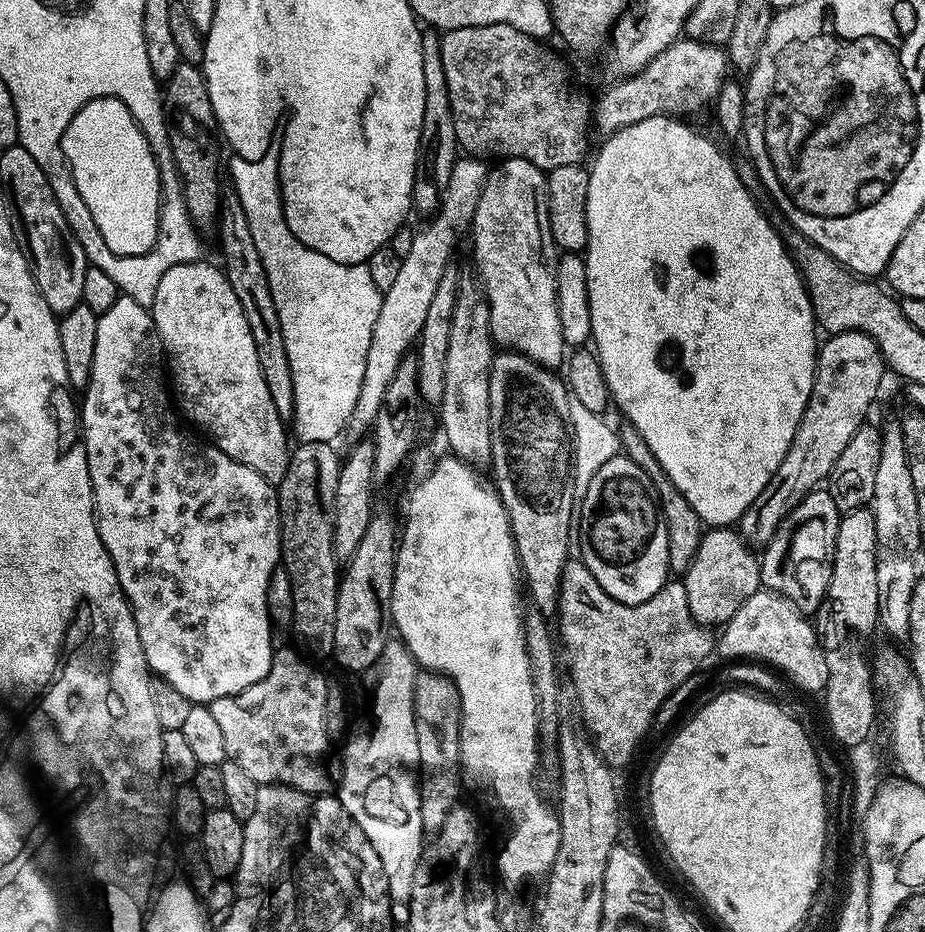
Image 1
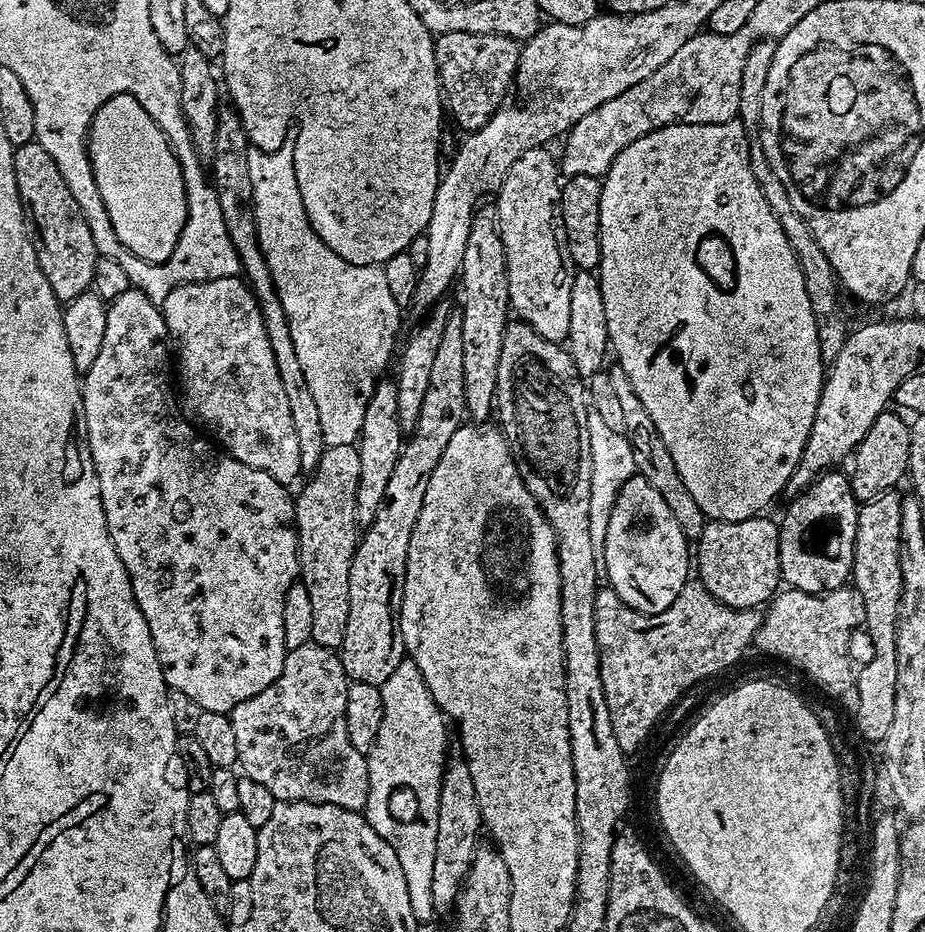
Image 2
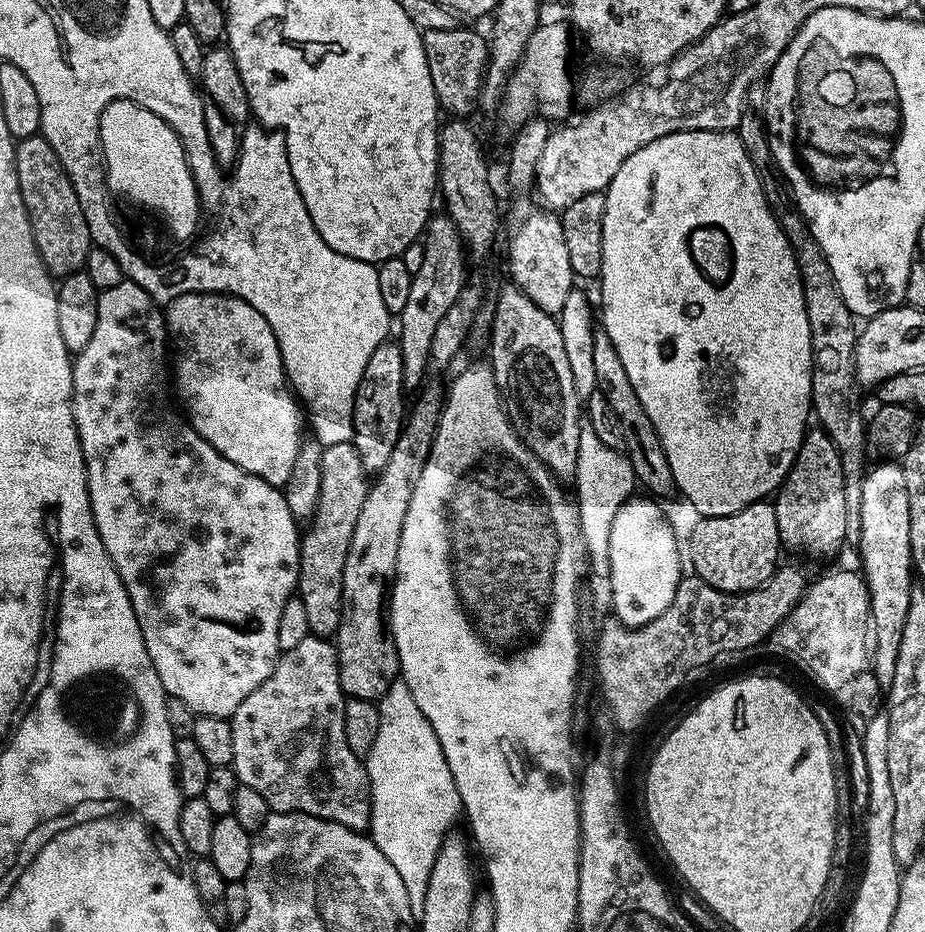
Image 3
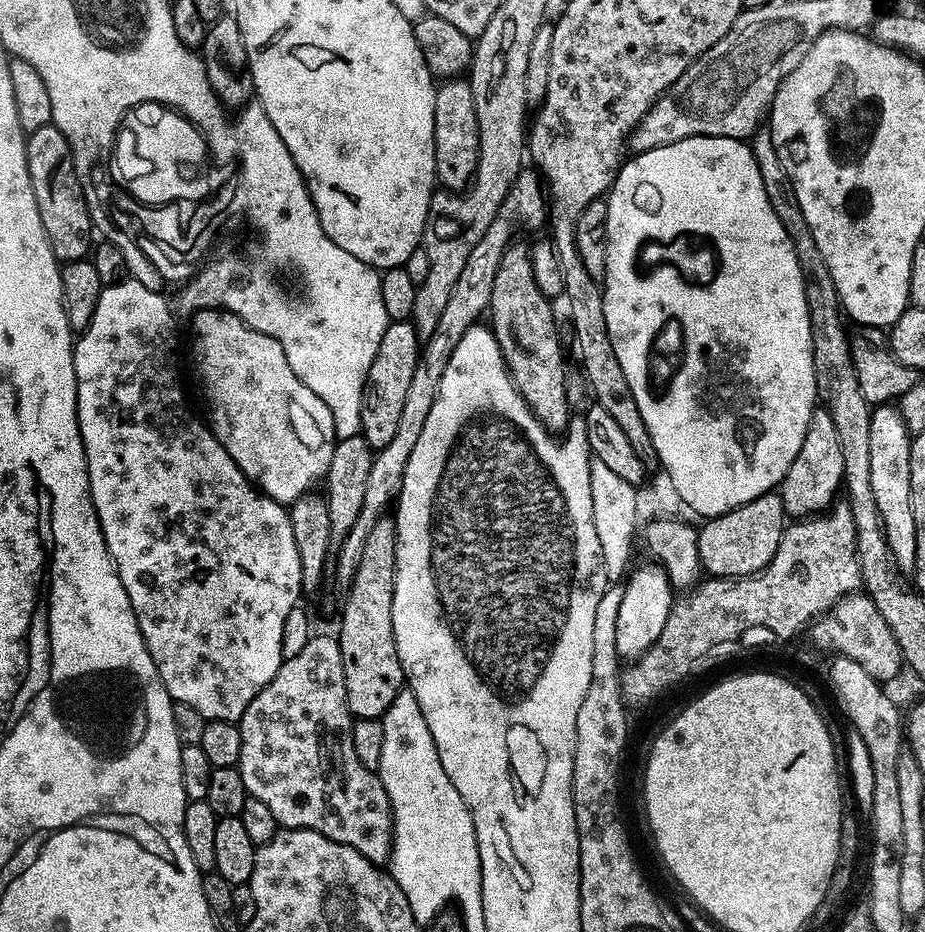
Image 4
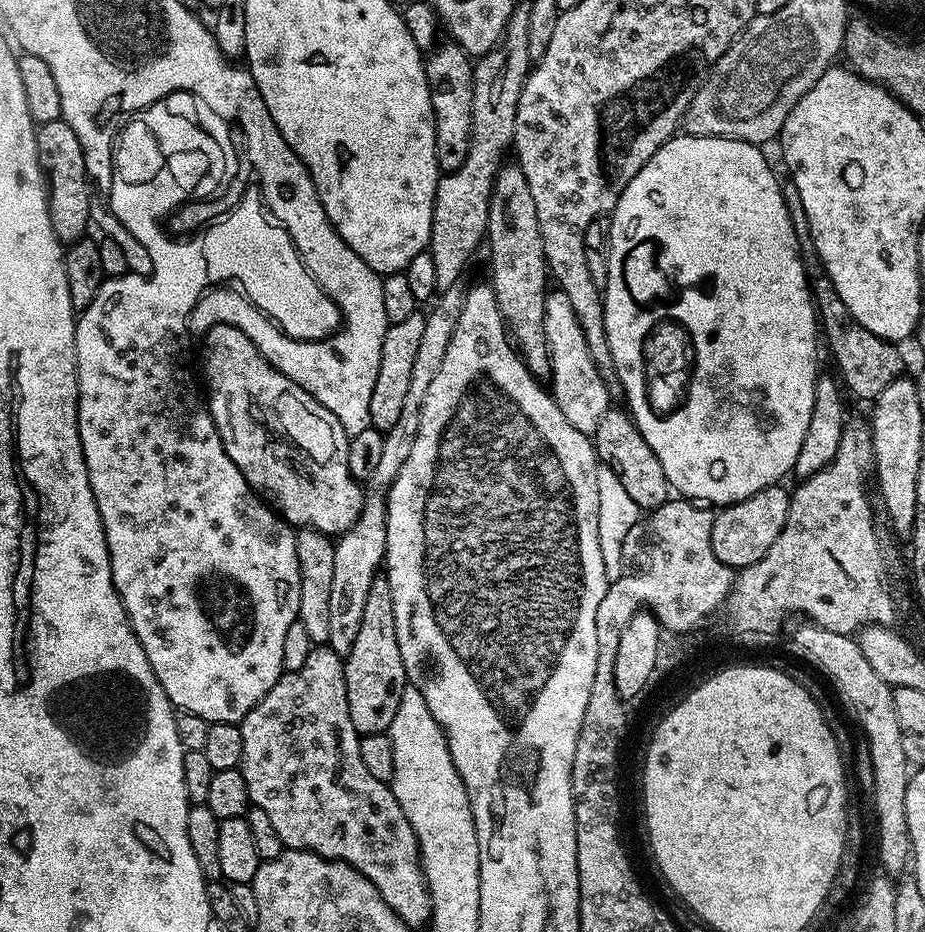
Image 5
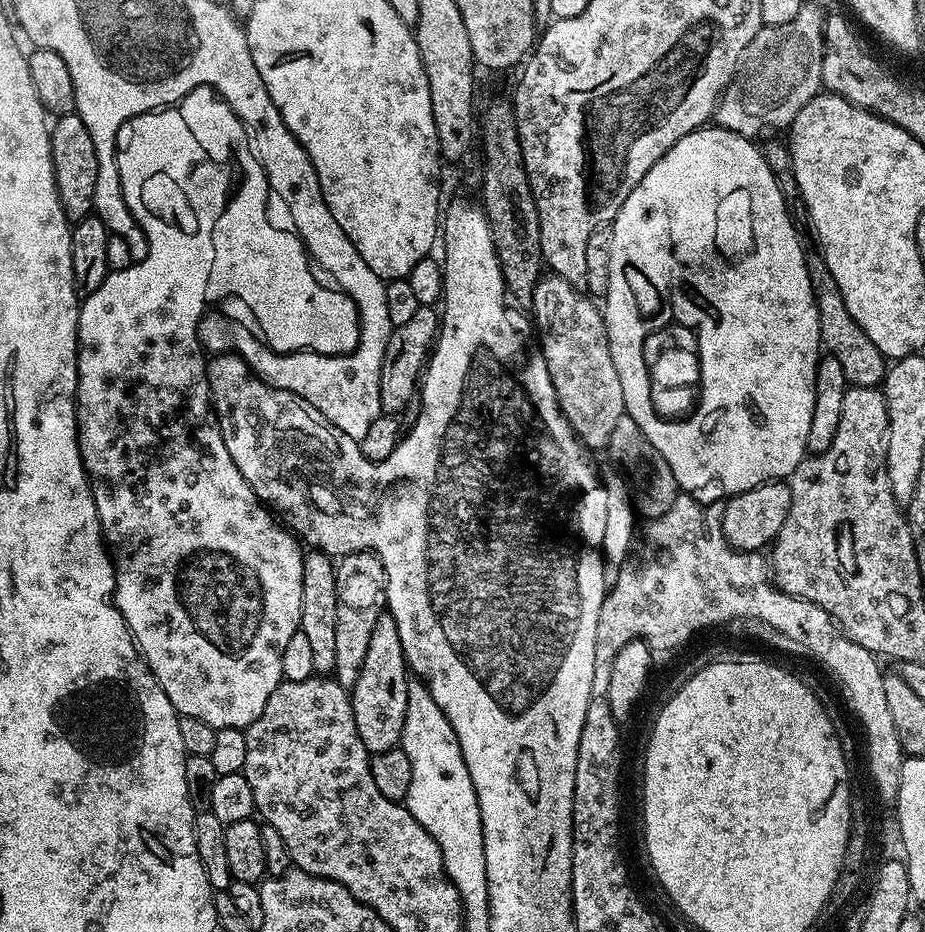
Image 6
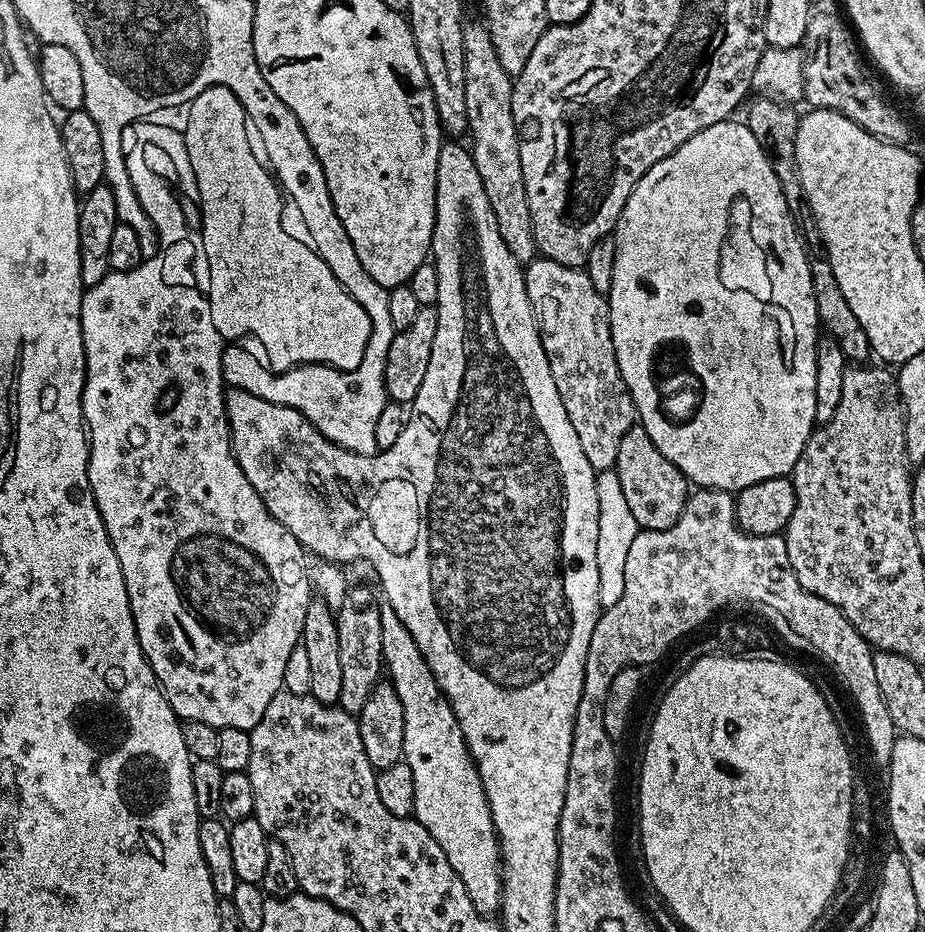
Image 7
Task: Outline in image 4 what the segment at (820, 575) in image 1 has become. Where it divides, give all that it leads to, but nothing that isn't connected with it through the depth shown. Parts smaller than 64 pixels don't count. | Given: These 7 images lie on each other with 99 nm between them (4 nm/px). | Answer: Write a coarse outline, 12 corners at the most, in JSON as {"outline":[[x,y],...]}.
{"outline":[[830,410],[812,411],[778,489],[785,513],[832,507],[844,467]]}

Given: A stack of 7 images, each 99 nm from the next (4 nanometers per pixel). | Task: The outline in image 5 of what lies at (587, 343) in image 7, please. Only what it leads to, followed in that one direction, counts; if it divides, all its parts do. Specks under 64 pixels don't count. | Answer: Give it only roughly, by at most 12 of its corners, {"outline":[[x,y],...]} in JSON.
{"outline":[[544,297],[550,391],[574,430],[610,406],[570,298]]}

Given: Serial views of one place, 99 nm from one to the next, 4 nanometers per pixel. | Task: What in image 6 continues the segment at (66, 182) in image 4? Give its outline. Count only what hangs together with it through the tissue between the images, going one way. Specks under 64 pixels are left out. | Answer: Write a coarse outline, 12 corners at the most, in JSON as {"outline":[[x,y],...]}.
{"outline":[[75,112],[51,121],[50,158],[69,221],[93,215],[98,154]]}

